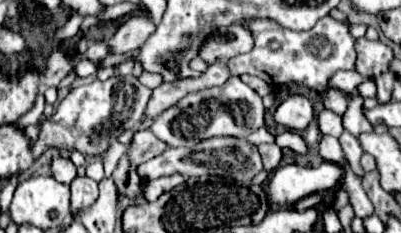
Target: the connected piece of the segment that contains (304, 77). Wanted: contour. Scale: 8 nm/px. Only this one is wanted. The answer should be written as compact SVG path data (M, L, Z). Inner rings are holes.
M323 17L309 31L291 31L281 27L273 19L245 19L243 27L253 33L253 51L233 57L227 67L231 73L249 73L265 79L269 85L299 83L323 91L329 77L341 69L355 69L355 39L349 27L335 21L333 17Z

